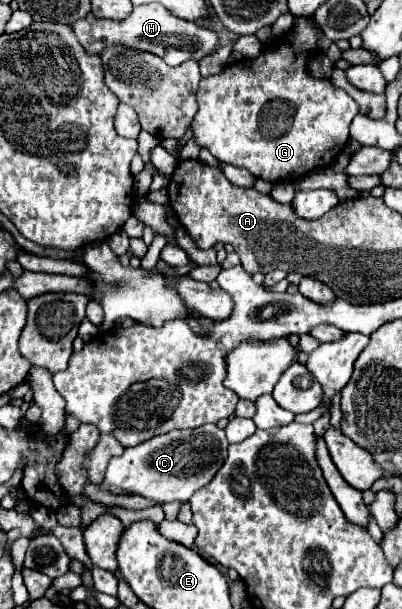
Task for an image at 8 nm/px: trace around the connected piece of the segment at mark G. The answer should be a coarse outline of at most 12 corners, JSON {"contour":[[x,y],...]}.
{"contour":[[317,25],[201,79],[195,141],[263,181],[345,149]]}

